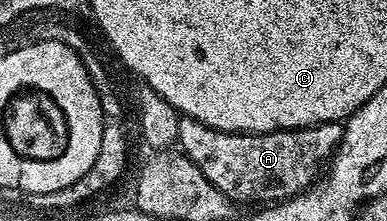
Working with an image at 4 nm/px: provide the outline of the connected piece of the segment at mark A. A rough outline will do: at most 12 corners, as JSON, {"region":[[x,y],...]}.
{"region":[[182,116],[176,144],[230,201],[304,193],[342,122],[228,133]]}

